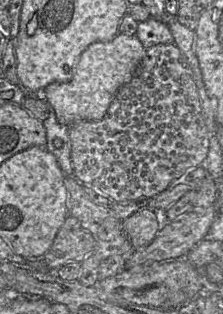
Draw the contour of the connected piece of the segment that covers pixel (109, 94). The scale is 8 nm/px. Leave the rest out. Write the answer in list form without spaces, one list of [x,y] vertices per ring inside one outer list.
[[[119,32],[109,42],[95,42],[81,54],[73,76],[66,83],[51,83],[42,93],[58,122],[70,126],[79,121],[99,121],[107,113],[118,91],[131,81],[146,49],[138,37]]]

